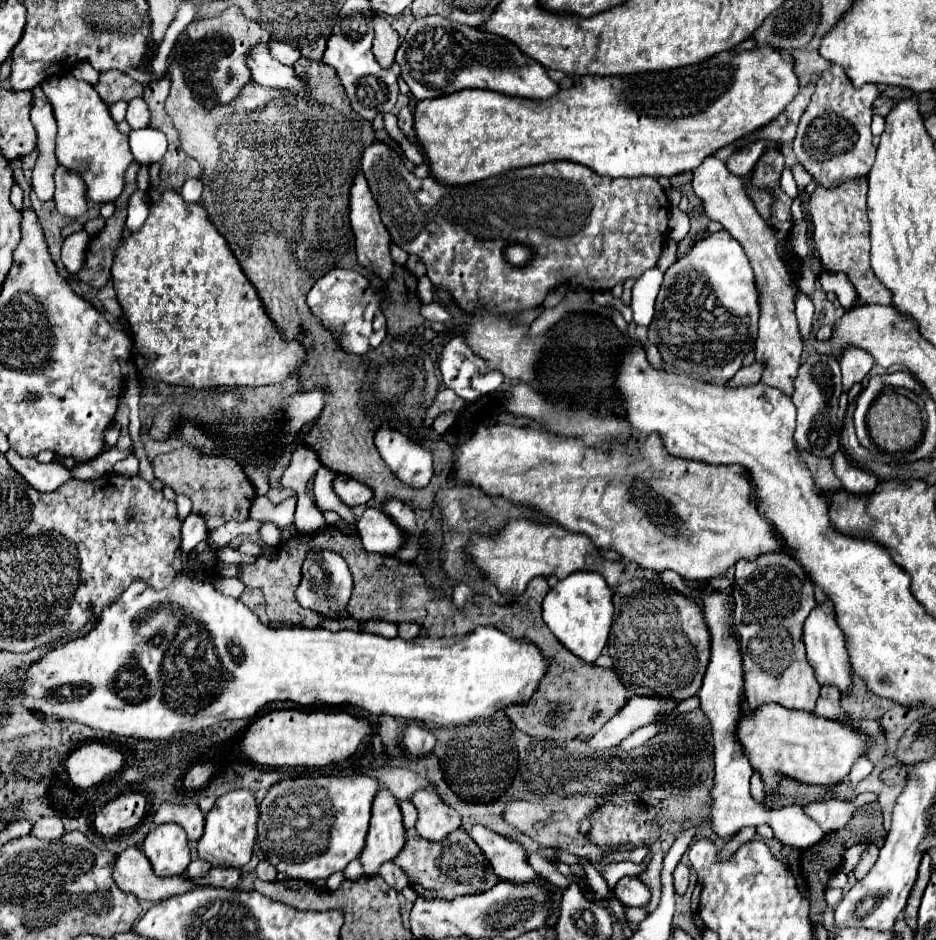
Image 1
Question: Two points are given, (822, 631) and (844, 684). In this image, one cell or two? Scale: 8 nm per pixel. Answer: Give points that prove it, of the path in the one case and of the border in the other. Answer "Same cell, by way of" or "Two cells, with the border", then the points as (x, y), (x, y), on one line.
Same cell, by way of (832, 648)

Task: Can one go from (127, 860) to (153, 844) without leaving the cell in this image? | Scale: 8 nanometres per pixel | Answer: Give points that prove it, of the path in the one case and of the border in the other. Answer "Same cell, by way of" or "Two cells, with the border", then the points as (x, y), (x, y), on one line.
Two cells, with the border (141, 847), (146, 857), (150, 860), (152, 869), (154, 869), (154, 873), (157, 876), (169, 877), (185, 874)

